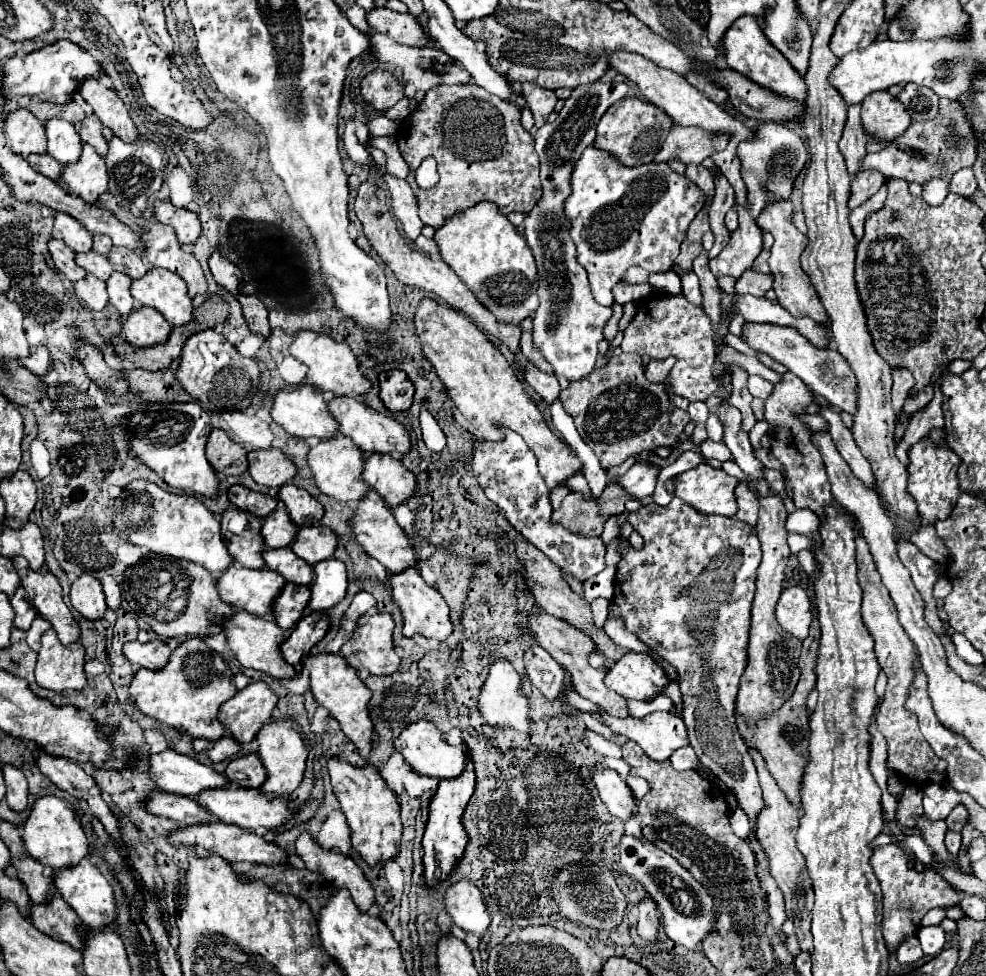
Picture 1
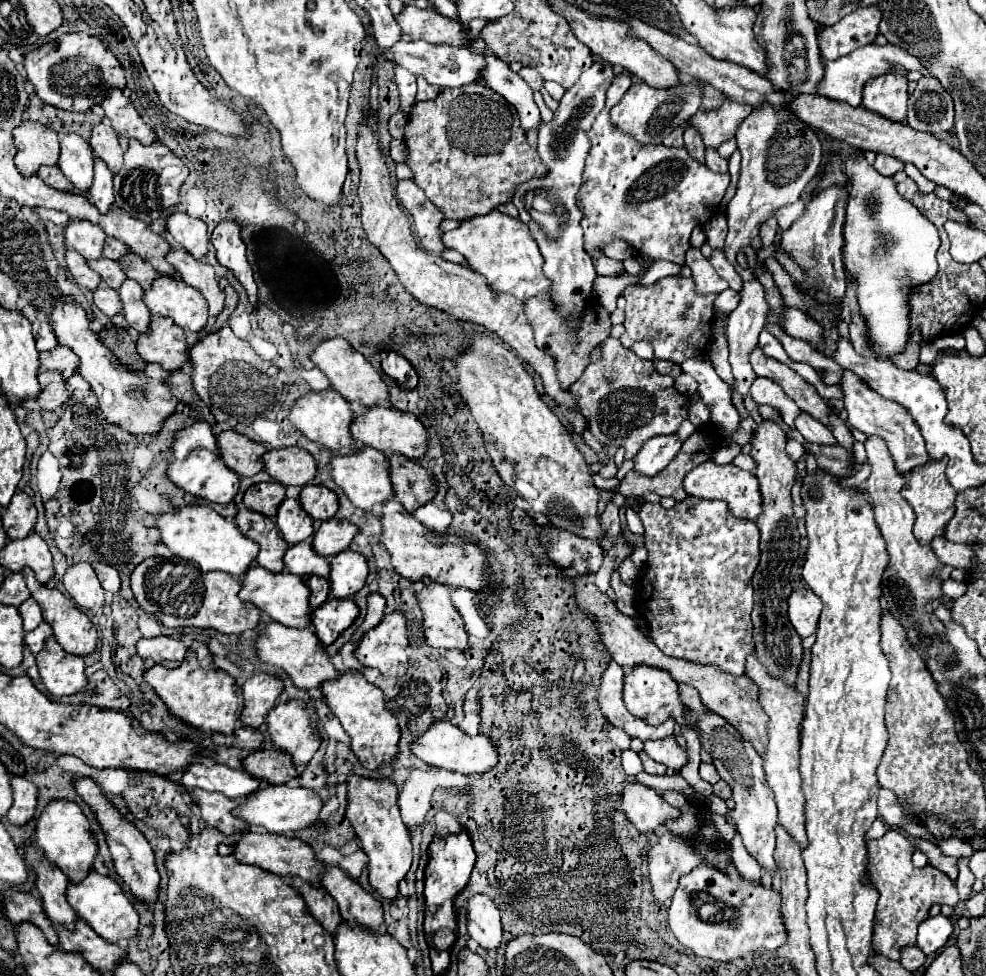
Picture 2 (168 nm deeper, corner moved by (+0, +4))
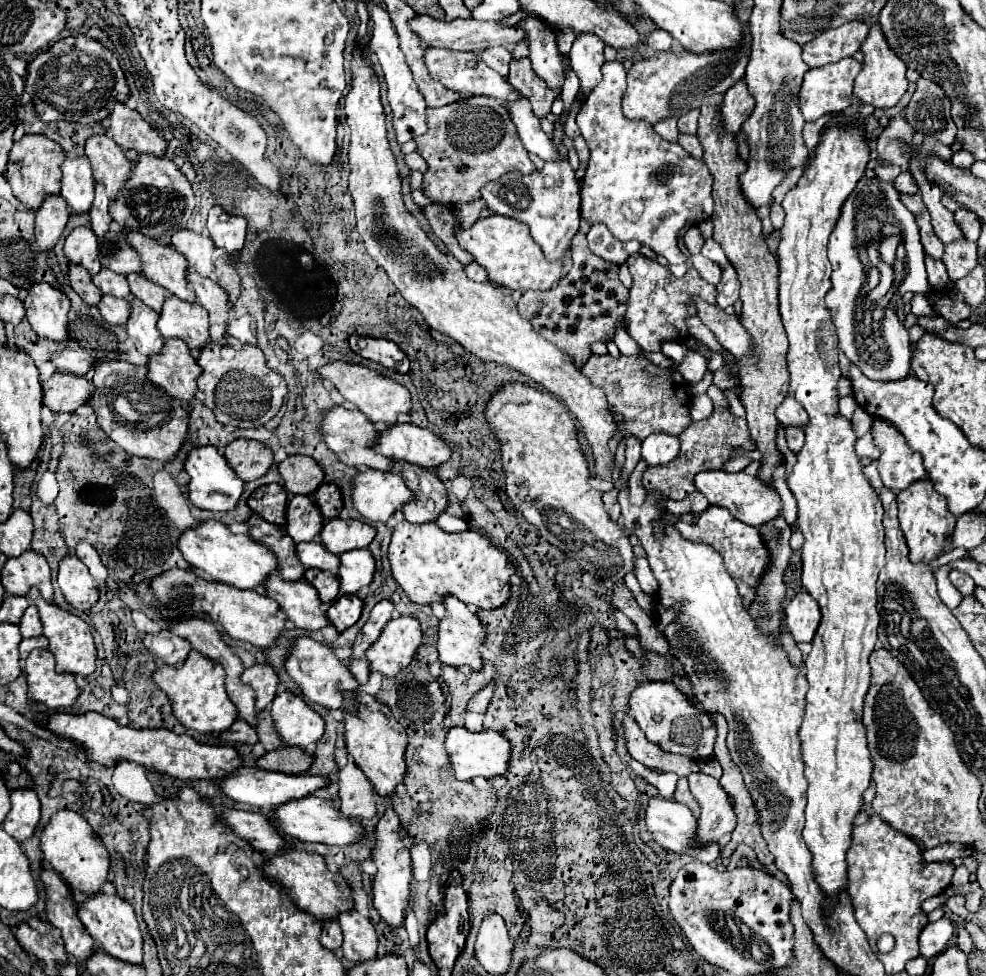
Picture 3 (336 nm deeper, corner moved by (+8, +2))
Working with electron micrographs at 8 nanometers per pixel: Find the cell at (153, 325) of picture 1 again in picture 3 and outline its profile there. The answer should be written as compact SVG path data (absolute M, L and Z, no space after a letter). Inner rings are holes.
M168 339L158 355L148 361L148 379L168 391L174 399L194 401L198 391L200 367L190 349L180 339Z

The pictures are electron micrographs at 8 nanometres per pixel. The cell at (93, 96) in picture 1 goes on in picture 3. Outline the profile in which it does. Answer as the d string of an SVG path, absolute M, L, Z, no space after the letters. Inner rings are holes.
M116 103L110 115L110 129L108 135L122 147L134 149L138 153L148 153L162 157L168 149L166 139L152 129L138 111L128 109L124 103Z

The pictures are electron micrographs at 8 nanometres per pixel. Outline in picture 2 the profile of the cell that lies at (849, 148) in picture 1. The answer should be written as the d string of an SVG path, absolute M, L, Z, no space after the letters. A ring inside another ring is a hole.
M850 155L844 161L846 175L850 179L850 197L846 207L846 225L844 225L844 267L850 279L858 283L858 301L860 311L868 323L870 337L874 345L880 347L880 353L884 359L888 359L894 353L904 351L908 341L908 293L912 287L926 283L934 279L938 265L936 265L936 251L940 247L938 229L922 215L918 209L902 199L896 191L896 185L890 177L882 177L876 173L876 169L862 157L862 155Z

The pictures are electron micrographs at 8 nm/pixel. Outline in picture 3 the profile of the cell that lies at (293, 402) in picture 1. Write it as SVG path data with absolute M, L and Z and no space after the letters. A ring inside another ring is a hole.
M334 407L324 415L322 423L322 437L324 443L340 457L342 463L356 467L356 469L378 469L378 471L392 471L394 463L378 453L374 453L374 443L378 439L376 425L364 417L360 411L350 411L346 407Z

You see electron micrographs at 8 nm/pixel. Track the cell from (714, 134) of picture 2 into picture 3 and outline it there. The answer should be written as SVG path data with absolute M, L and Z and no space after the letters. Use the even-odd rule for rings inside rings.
M740 79L734 87L730 87L724 93L724 103L722 103L722 115L724 115L724 127L730 133L738 133L744 119L752 115L752 107L756 107L756 101L748 93L748 87L744 79Z

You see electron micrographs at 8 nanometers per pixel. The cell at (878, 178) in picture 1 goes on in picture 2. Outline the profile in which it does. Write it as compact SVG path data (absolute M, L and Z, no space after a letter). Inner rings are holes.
M876 155L876 161L874 161L874 167L878 169L880 175L894 175L896 171L902 171L904 169L904 163L894 159L894 157L888 157L888 155Z

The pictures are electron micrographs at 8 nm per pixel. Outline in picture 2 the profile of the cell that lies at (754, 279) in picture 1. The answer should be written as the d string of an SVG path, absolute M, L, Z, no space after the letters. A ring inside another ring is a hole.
M754 277L752 281L746 281L742 285L740 303L728 315L728 321L726 321L726 337L728 337L728 347L730 347L730 365L732 365L732 373L734 373L734 387L744 397L748 395L750 385L756 379L756 373L752 373L752 365L750 365L748 357L750 357L752 349L756 349L756 345L758 345L758 335L766 325L766 315L768 315L768 303L764 297L764 287Z

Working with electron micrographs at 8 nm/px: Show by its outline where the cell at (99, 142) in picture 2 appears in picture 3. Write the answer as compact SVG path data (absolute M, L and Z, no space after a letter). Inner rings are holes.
M92 135L86 141L86 157L92 165L96 183L102 183L106 187L110 201L116 201L120 187L124 187L128 181L132 161L128 161L122 147L118 147L114 139L106 135Z

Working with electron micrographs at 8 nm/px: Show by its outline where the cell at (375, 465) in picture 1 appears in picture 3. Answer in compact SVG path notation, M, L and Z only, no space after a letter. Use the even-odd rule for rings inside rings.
M400 463L402 479L412 489L414 501L404 505L404 517L410 523L432 523L448 507L448 493L444 483L432 469Z

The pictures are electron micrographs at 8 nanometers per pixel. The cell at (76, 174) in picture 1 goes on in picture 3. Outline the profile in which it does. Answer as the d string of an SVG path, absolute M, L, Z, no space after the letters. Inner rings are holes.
M96 185L96 199L94 199L94 205L90 211L90 227L98 239L102 239L102 235L110 229L110 223L112 223L112 217L108 213L108 205L110 205L110 201L108 201L104 187Z

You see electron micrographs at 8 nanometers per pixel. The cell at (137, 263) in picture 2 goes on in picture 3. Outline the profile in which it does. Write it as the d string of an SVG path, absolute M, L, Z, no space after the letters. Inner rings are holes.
M126 275L132 295L136 299L140 299L144 305L152 307L154 311L160 313L160 307L164 303L164 299L170 297L170 291L164 291L162 287L156 287L156 283L148 281L144 275Z

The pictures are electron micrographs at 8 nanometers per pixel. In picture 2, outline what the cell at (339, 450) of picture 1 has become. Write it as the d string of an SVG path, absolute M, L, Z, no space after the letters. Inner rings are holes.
M362 447L352 455L334 455L330 459L330 475L334 483L342 487L342 491L352 501L352 505L362 511L370 511L374 505L384 503L394 493L390 485L390 475L388 475L388 459L384 457L384 453L372 447Z

